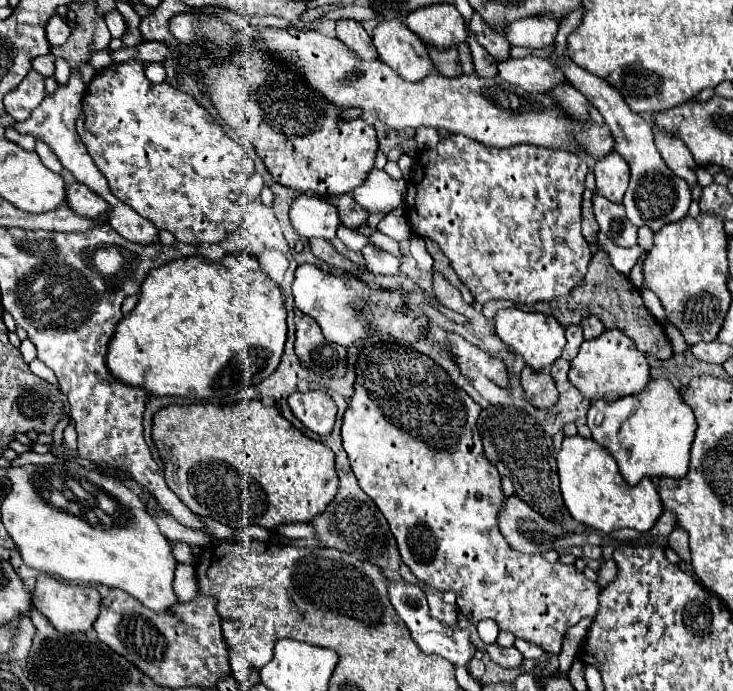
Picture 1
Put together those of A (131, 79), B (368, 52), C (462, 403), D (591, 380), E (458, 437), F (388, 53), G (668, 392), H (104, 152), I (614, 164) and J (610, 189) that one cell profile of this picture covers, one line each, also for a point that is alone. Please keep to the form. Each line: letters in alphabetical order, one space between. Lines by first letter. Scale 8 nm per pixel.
A H
B
C E
D
F
G
I J

